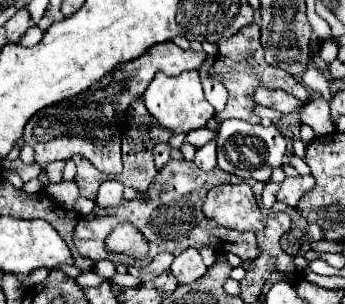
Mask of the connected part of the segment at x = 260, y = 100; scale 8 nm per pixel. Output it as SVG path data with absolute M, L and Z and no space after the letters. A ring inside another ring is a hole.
M258 86L256 88L256 94L254 94L254 100L256 104L262 104L262 106L268 106L268 108L274 108L282 114L290 114L290 112L296 112L304 106L304 102L300 102L298 98L282 92L282 90L270 90L266 86Z

